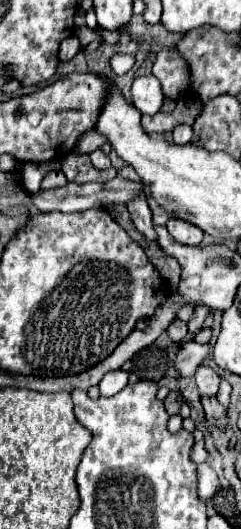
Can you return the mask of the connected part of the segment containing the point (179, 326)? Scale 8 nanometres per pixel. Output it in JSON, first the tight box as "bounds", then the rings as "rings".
{"bounds":[168,320,188,342],"rings":[[[174,320],[170,326],[168,326],[168,336],[172,342],[182,342],[188,334],[188,326],[186,322],[180,322],[180,320]]]}

